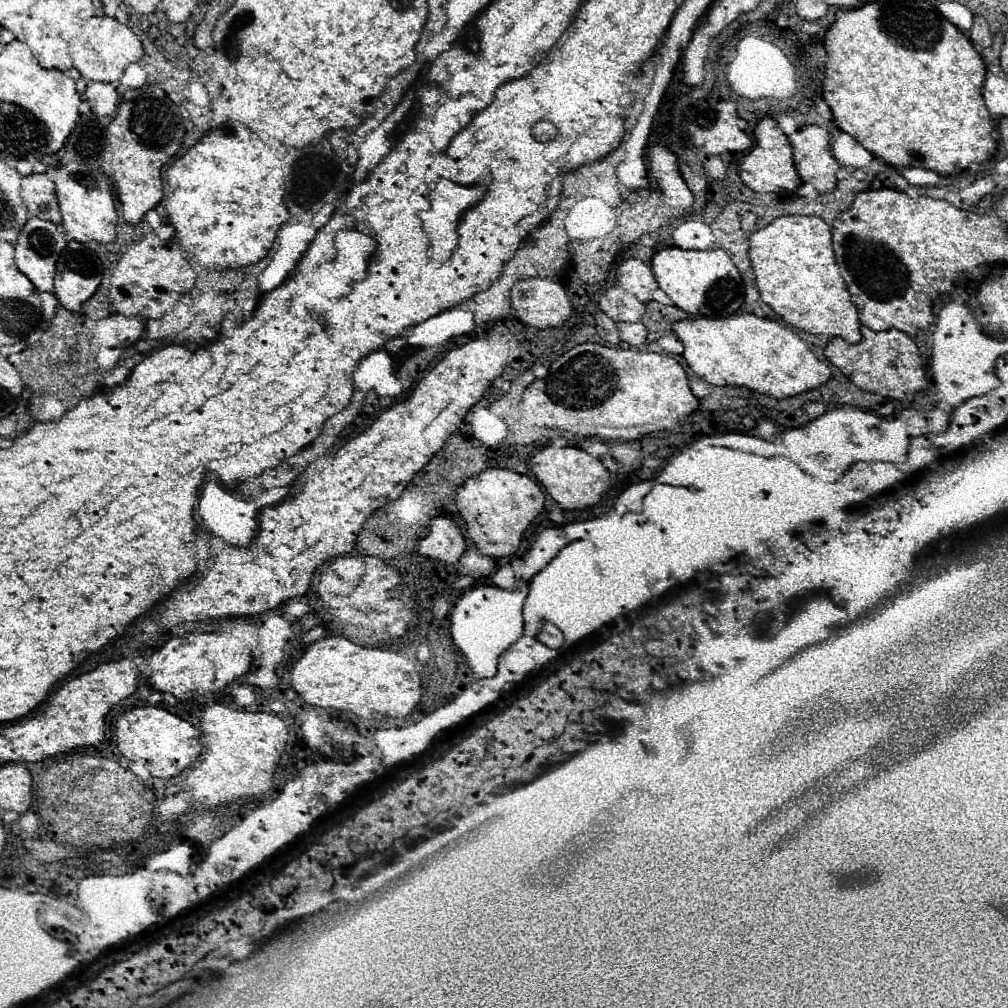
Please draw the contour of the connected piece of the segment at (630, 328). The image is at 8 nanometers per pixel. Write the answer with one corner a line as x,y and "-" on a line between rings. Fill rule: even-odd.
620,321
618,323
618,331
620,331
620,339
624,339
632,347
638,347
648,335
648,329
640,321
636,321
636,323

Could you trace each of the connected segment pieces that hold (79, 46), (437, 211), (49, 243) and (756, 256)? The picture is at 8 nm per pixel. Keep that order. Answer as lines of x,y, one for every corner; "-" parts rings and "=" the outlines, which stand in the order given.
102,15
102,17
92,17
84,23
84,29
70,45
70,55
74,59
74,67
82,73
84,79
116,83
122,77
124,67
142,57
142,45
138,37
132,33
132,29
128,29
114,17
=
438,179
436,185
430,195
428,195
428,205
420,217
422,217
422,225
430,235
430,245
432,245
432,257
438,261
446,261
452,253
452,249
458,245
458,231
456,231
456,223
462,215
462,211
472,205
476,199
480,197
480,189
478,187
466,187
466,185
458,185
448,179
=
30,217
26,221
26,225
22,227
18,239
16,239
16,255
14,255
14,263
20,269
20,273
24,273
32,285
42,291
42,293
54,293
54,265
58,259
58,253
66,247
68,239
64,233
58,231
58,227
50,221
38,219
38,217
=
780,215
772,223
754,231
748,239
748,257
756,273
760,297
778,311
788,323
822,337
844,337
846,341
860,341
860,319
848,287
838,271
832,251
832,227
822,217
814,215

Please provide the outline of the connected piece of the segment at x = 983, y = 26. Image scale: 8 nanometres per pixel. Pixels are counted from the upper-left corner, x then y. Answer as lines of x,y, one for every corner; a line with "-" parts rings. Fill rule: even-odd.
974,15
974,27
972,27
972,41
980,47
988,47
992,43
992,35
988,29
988,23
982,15

